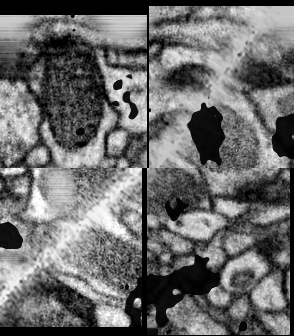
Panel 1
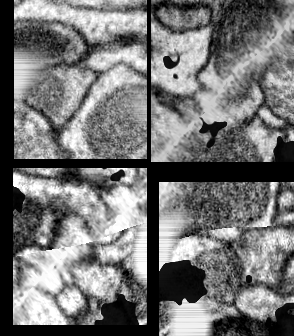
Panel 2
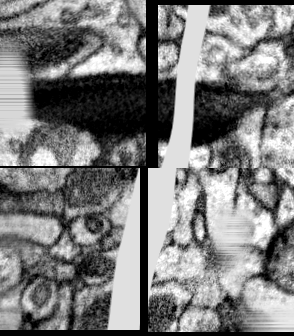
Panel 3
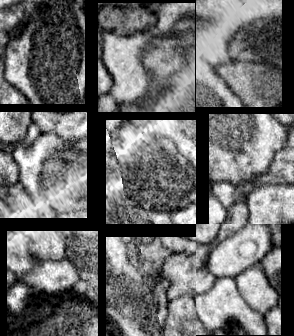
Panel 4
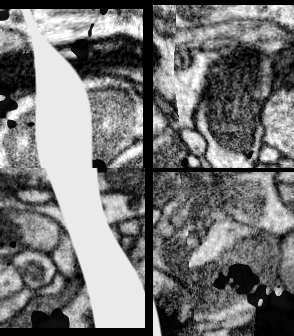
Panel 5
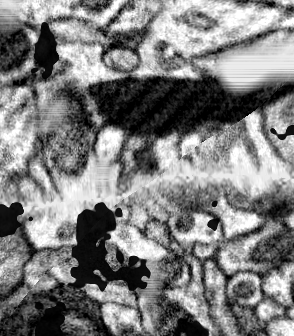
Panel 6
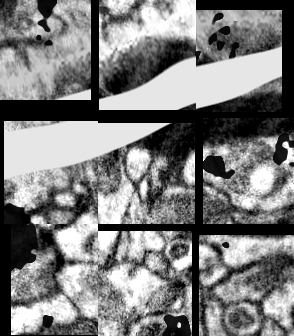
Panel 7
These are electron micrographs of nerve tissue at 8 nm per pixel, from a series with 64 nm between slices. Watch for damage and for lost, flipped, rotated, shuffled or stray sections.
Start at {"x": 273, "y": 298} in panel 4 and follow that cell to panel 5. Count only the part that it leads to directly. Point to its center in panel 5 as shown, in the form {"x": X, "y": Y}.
{"x": 4, "y": 282}

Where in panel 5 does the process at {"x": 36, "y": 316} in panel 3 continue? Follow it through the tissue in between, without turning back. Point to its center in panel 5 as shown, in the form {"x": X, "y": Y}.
{"x": 37, "y": 269}

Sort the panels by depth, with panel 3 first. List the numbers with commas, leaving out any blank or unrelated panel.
3, 7, 6, 5, 1, 2, 4

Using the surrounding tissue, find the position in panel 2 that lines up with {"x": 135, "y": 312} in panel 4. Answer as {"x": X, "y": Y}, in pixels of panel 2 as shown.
{"x": 166, "y": 315}

